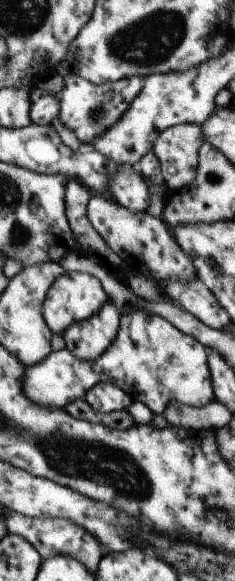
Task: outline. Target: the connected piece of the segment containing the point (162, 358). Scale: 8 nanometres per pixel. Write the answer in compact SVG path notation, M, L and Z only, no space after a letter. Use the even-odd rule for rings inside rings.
M132 308L120 317L120 330L114 342L94 362L78 360L66 349L52 351L42 362L26 366L22 376L24 396L48 408L65 408L74 400L84 399L85 394L100 383L115 384L145 404L153 414L164 414L172 400L196 408L216 400L208 368L208 349L180 332L169 320L140 308Z

